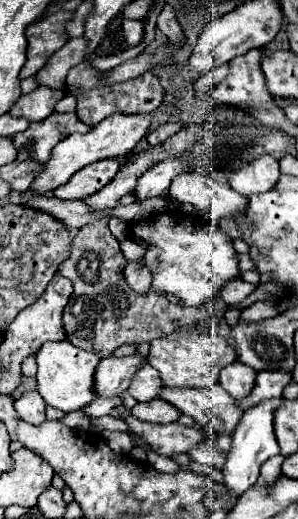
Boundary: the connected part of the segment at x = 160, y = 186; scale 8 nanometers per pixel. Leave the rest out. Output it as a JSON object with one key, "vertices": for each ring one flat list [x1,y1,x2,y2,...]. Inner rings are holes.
{"vertices":[[162,161,162,163,154,163,154,167,146,169,144,175,140,175,132,195,136,199,146,199,146,197,154,197,154,195,162,195,168,191,170,181,174,175,178,175,180,171,190,169,188,163,184,161]]}

